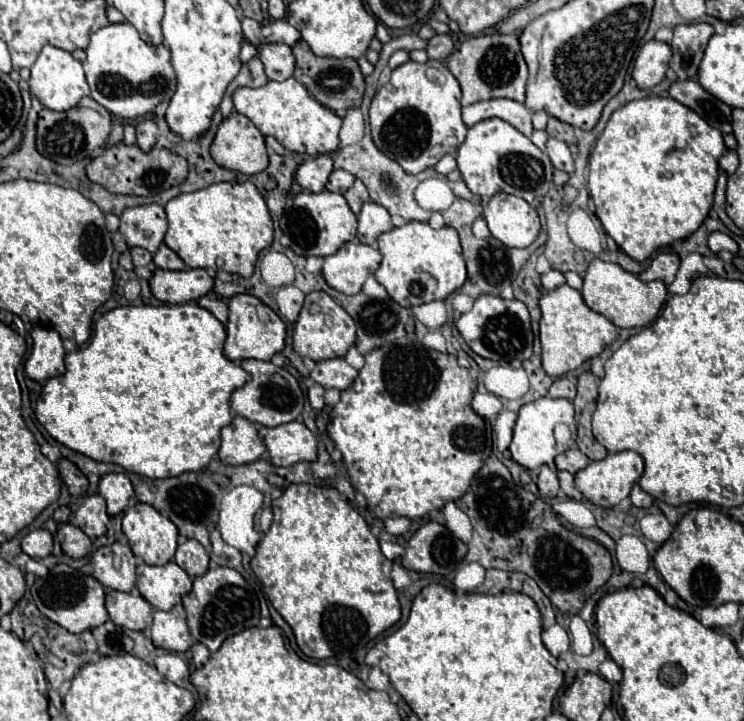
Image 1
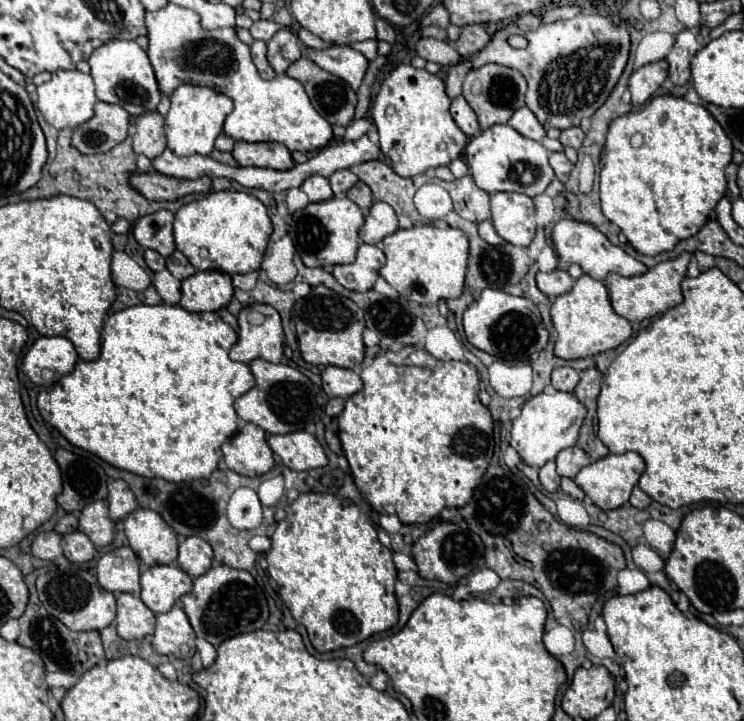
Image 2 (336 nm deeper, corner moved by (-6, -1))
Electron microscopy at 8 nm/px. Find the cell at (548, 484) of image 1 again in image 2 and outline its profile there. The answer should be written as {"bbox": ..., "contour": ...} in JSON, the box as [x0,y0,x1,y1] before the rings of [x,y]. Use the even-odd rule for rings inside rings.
{"bbox":[540,461,560,491],"contour":[[[548,461],[544,467],[540,467],[540,483],[546,491],[556,491],[560,487],[560,475],[556,473],[554,461]]]}

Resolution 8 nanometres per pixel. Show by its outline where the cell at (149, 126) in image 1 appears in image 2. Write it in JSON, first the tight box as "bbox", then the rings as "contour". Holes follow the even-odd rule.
{"bbox":[134,111,166,159],"contour":[[[158,111],[144,113],[136,119],[134,151],[146,155],[148,159],[158,157],[166,149],[164,137],[164,117]]]}

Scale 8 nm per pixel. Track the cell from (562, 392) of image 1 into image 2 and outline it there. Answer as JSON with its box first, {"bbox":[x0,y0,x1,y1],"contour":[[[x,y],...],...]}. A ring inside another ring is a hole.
{"bbox":[552,367,580,391],"contour":[[[556,367],[552,371],[552,387],[558,391],[574,391],[580,381],[580,373],[572,367]]]}

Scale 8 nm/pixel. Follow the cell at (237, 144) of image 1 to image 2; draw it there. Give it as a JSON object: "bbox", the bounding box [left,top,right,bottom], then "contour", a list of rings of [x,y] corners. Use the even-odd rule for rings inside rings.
{"bbox":[232,141,294,171],"contour":[[[238,141],[232,151],[234,159],[242,167],[268,167],[286,171],[294,167],[288,147],[282,143],[246,143]]]}

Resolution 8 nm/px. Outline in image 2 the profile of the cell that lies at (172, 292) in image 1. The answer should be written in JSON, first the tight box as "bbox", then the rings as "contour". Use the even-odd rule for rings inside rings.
{"bbox":[180,271,234,313],"contour":[[[202,271],[182,281],[180,305],[190,313],[218,311],[228,307],[232,297],[234,297],[234,287],[232,287],[232,277],[228,273]]]}

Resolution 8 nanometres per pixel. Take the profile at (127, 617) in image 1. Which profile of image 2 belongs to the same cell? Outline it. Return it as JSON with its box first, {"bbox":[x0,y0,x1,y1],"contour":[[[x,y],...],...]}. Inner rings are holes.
{"bbox":[116,593,156,639],"contour":[[[120,593],[118,599],[118,615],[116,615],[116,627],[118,635],[122,639],[142,639],[150,633],[154,633],[156,617],[154,613],[142,603],[140,597],[130,593]]]}

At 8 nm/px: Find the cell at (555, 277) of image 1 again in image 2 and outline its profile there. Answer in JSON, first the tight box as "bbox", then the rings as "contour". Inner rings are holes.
{"bbox":[536,269,574,297],"contour":[[[554,269],[550,273],[538,273],[536,275],[536,285],[544,295],[558,297],[558,295],[564,295],[572,289],[574,279],[568,275],[568,271]]]}

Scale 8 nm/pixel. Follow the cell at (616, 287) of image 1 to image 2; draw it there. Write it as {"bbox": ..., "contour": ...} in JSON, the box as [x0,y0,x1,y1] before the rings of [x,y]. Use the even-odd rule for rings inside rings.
{"bbox":[604,253,692,321],"contour":[[[682,253],[682,255],[676,257],[674,261],[658,263],[658,265],[654,265],[652,269],[648,269],[646,273],[636,275],[636,277],[622,277],[622,275],[610,273],[604,283],[606,283],[608,291],[610,291],[610,299],[612,299],[614,311],[616,311],[618,315],[626,317],[628,321],[642,321],[642,319],[656,317],[656,315],[664,313],[666,309],[670,309],[670,307],[674,307],[674,305],[680,305],[680,303],[684,301],[680,283],[682,283],[682,279],[684,279],[684,275],[686,275],[690,257],[692,257],[690,253]]]}

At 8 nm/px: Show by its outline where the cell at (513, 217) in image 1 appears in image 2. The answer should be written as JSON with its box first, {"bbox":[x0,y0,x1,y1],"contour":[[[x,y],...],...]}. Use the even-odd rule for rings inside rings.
{"bbox":[492,193,536,245],"contour":[[[492,193],[492,225],[512,245],[530,245],[536,233],[534,203],[524,193]]]}

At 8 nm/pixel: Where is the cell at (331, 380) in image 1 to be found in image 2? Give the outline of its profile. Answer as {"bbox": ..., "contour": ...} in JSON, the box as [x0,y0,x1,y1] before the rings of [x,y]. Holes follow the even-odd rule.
{"bbox":[322,365,362,399],"contour":[[[330,365],[322,371],[322,389],[326,391],[328,397],[348,399],[362,389],[362,379],[352,369],[342,369],[342,367]]]}

